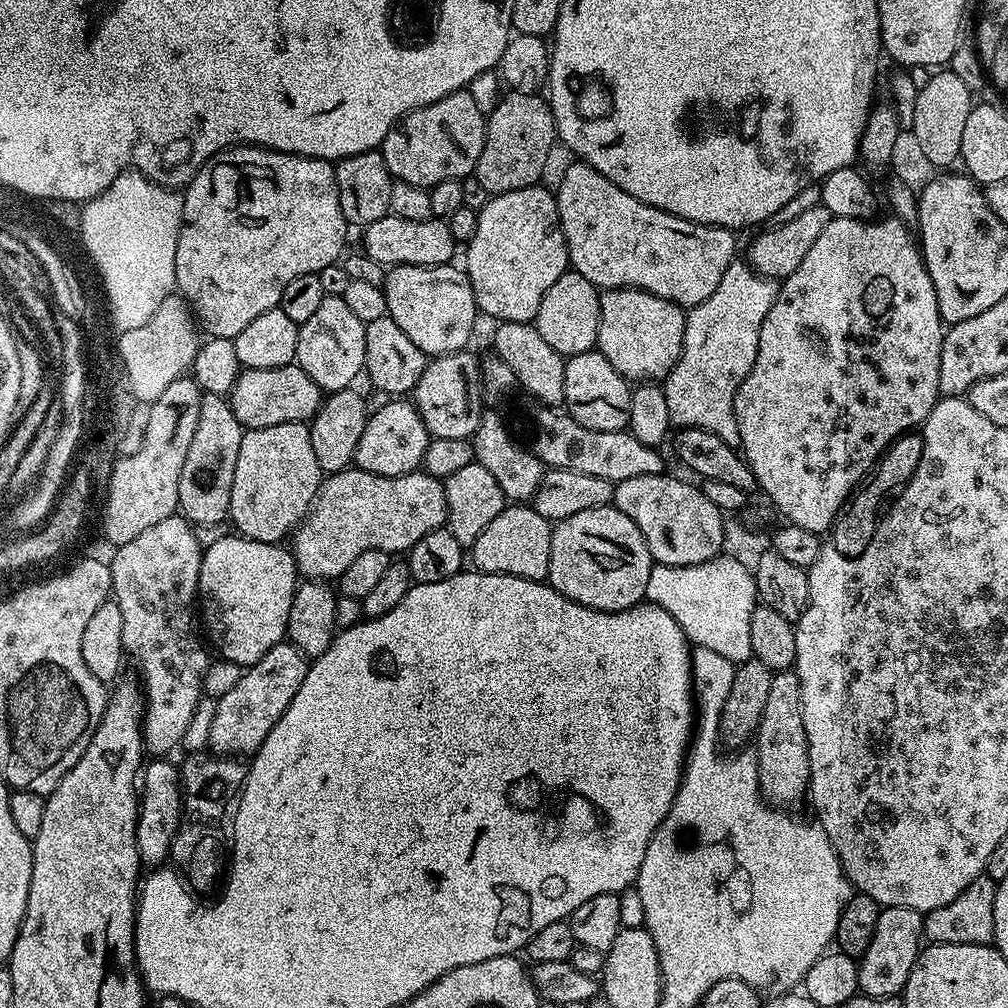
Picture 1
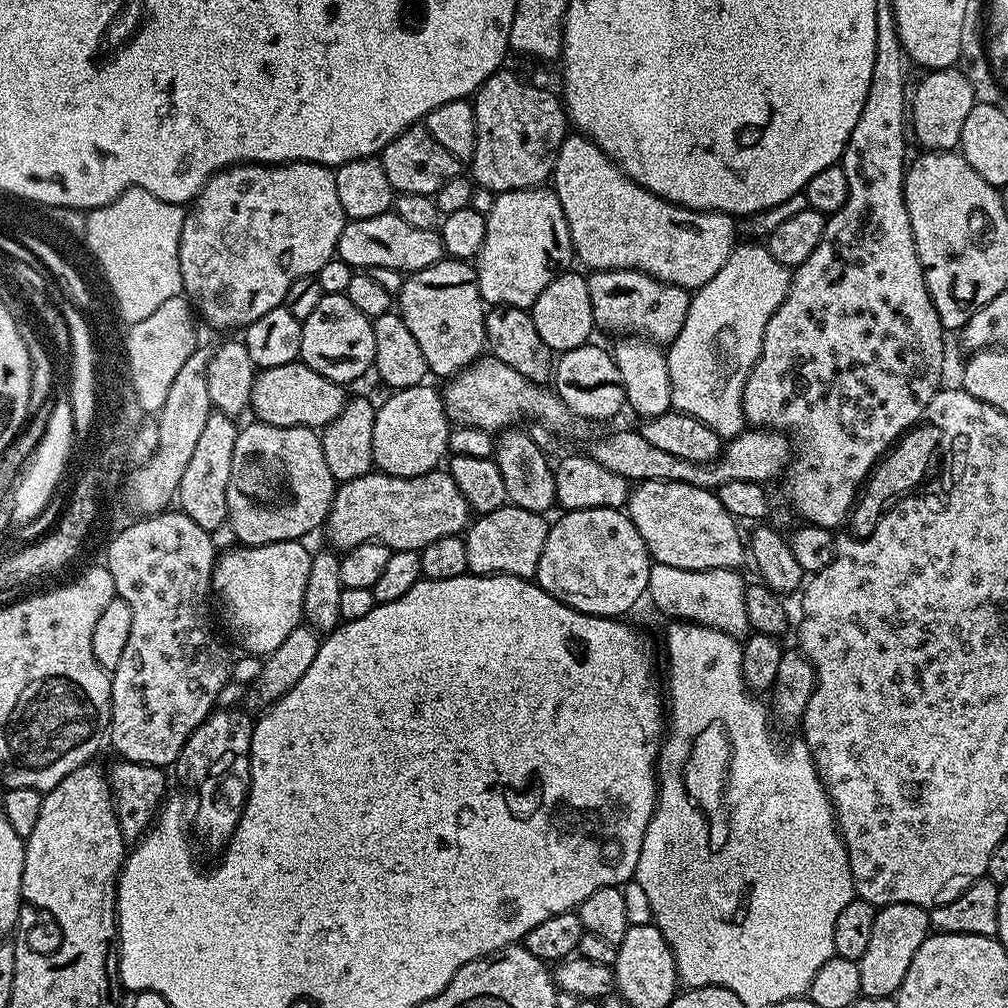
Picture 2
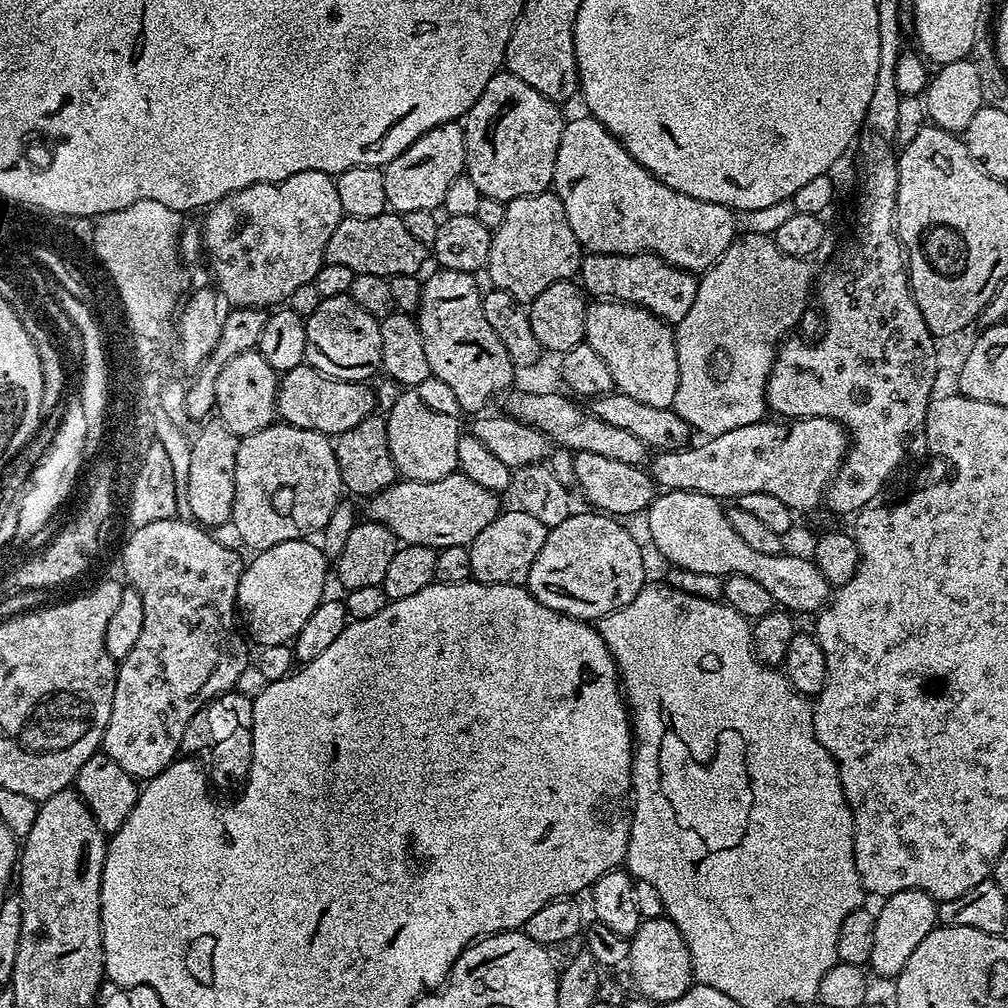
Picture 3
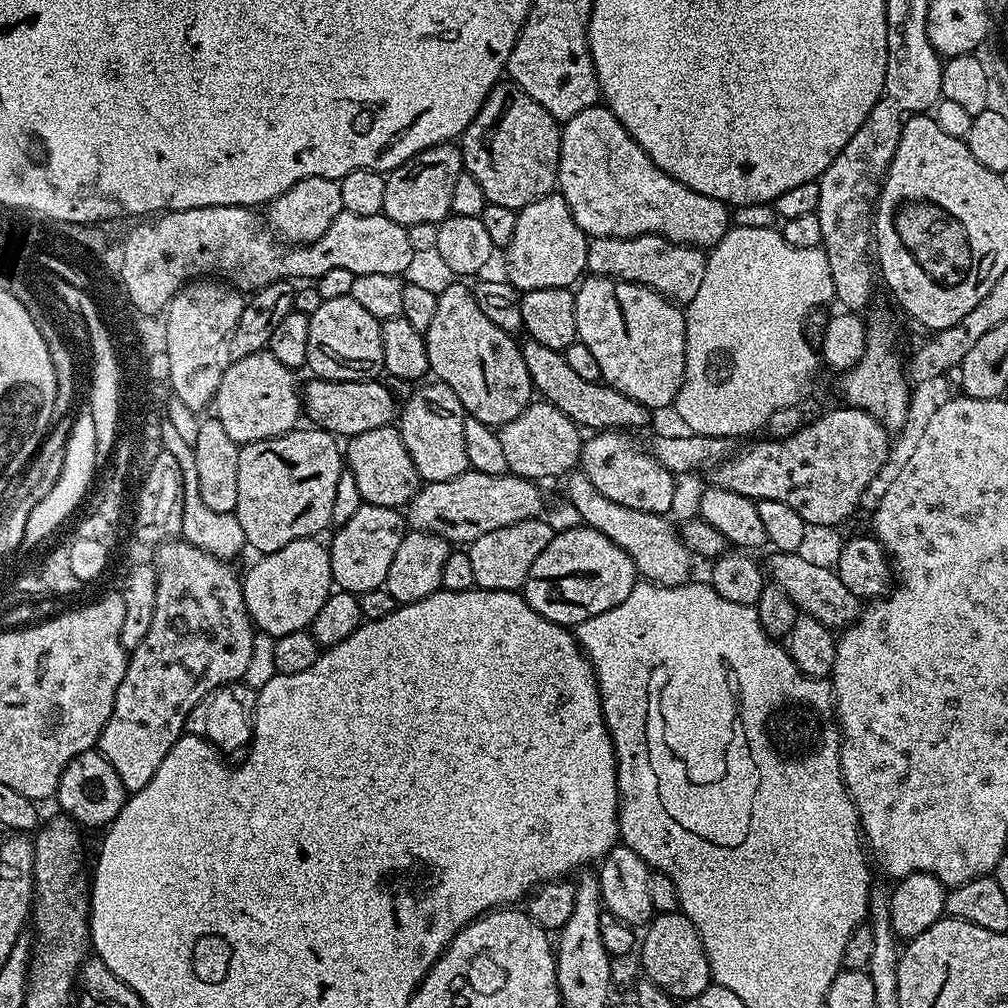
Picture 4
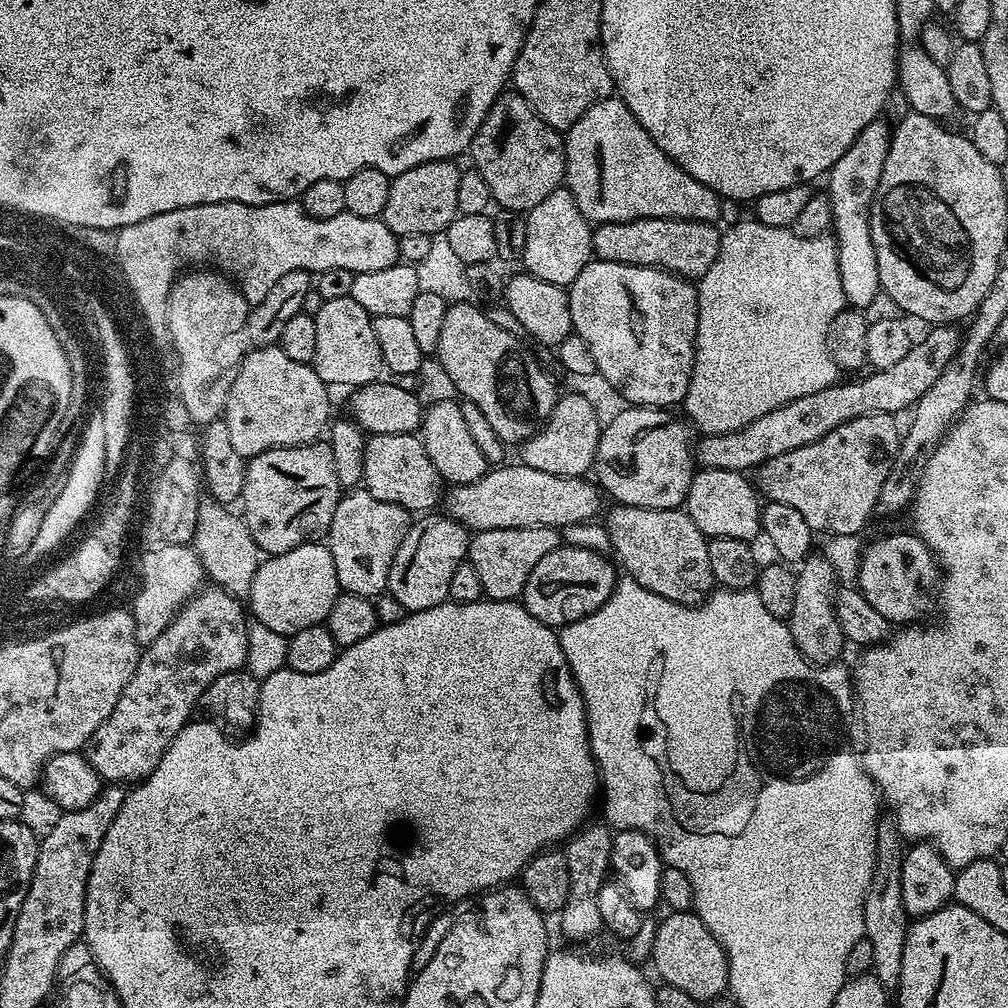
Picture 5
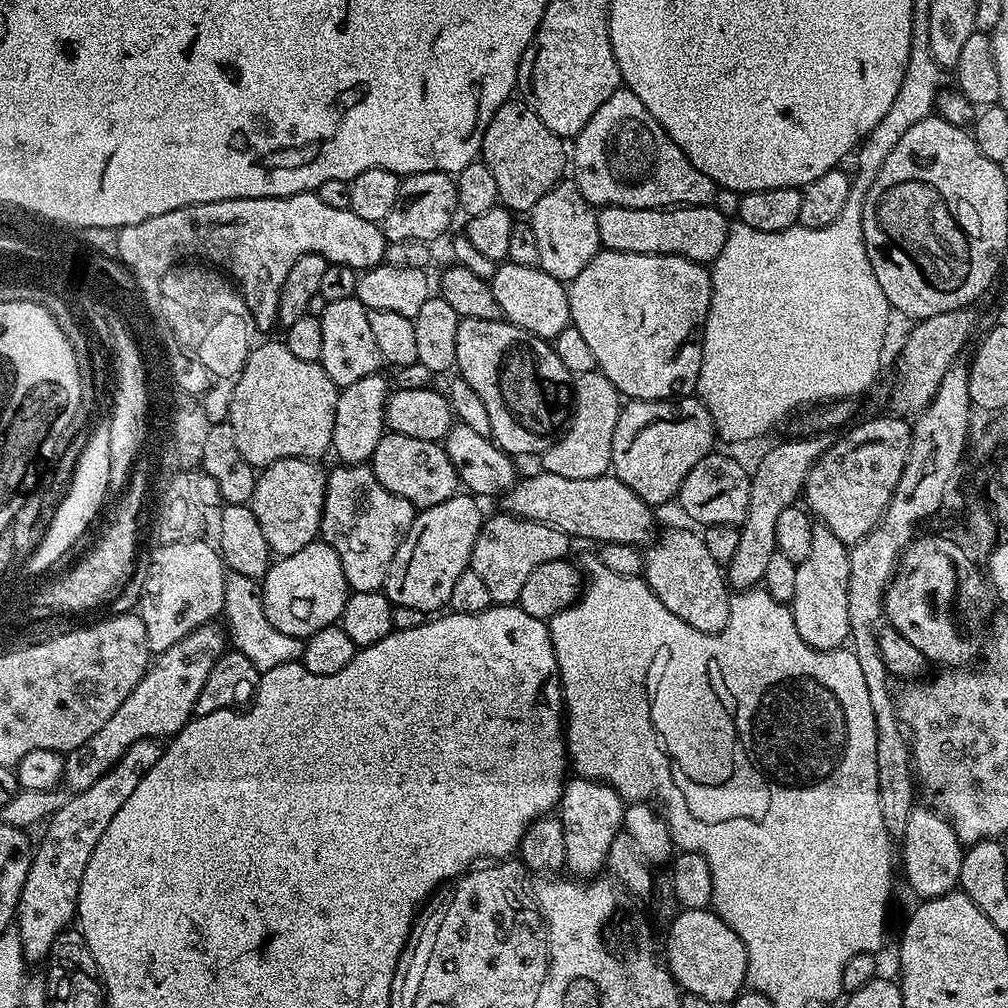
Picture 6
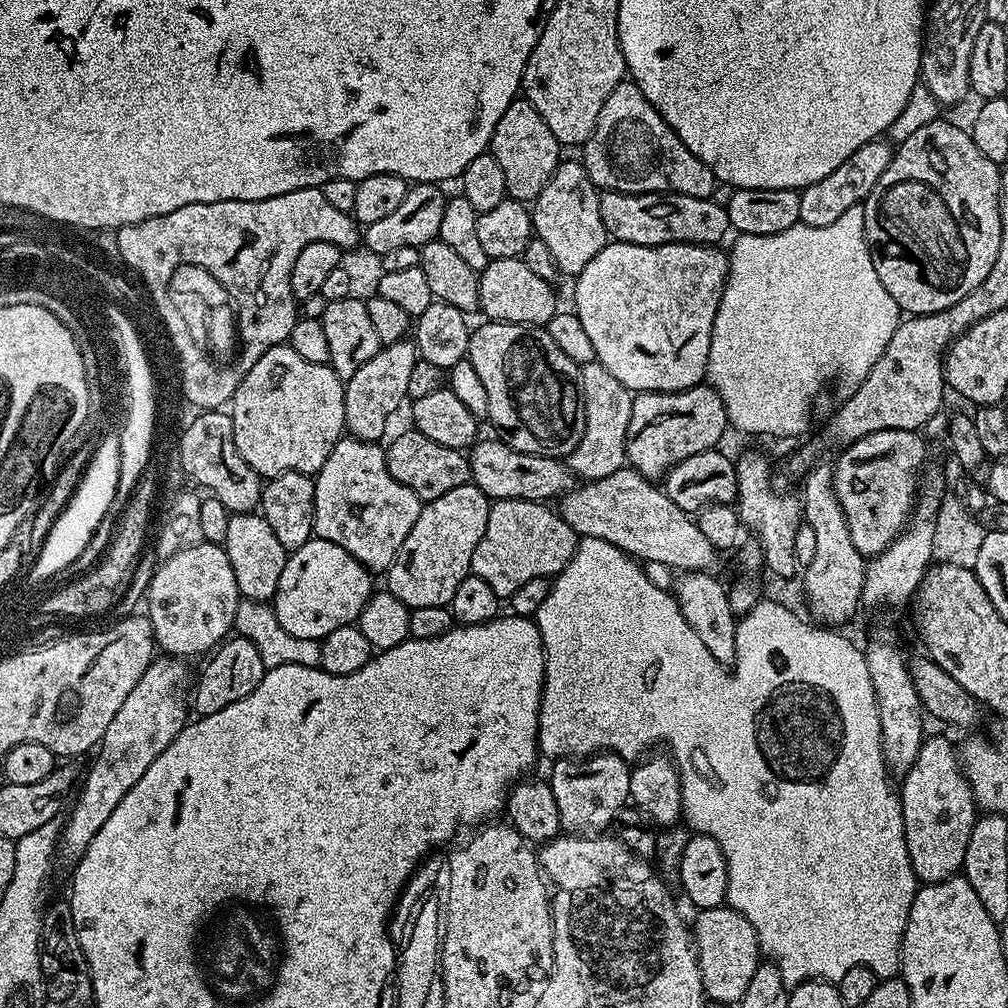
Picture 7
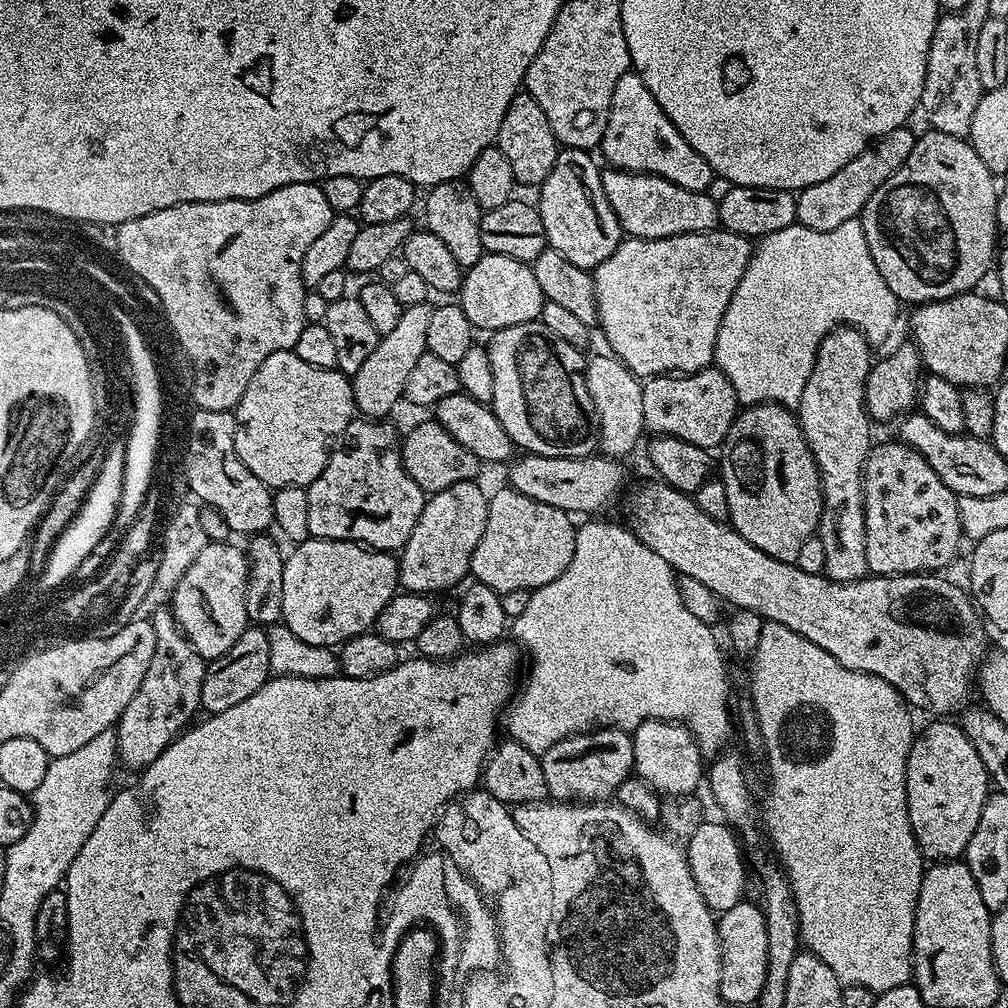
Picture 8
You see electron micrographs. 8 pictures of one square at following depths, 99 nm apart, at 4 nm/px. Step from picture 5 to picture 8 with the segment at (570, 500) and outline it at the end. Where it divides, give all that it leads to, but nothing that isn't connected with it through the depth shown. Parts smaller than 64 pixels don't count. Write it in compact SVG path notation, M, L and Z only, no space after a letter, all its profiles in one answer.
M663 482L655 483L640 484L629 494L626 524L633 535L670 565L673 572L710 586L710 590L714 590L714 594L725 605L732 604L733 609L754 610L754 614L758 614L766 622L781 624L800 632L802 638L812 639L814 646L822 646L822 650L826 650L826 654L833 656L842 666L874 674L890 682L890 686L894 686L894 690L913 709L936 712L932 714L944 718L952 714L948 712L959 713L969 703L968 695L971 692L973 695L980 663L988 655L990 645L988 636L984 633L985 621L967 591L951 585L940 574L869 574L862 580L851 580L845 584L824 578L819 581L820 596L824 601L817 606L816 613L812 616L811 632L804 626L804 583L809 579L806 570L802 570L796 563L778 562L778 558L762 554L758 546L750 546L750 542L746 542L742 534L734 531L731 524L702 514L689 493L679 492L677 488L671 488Z

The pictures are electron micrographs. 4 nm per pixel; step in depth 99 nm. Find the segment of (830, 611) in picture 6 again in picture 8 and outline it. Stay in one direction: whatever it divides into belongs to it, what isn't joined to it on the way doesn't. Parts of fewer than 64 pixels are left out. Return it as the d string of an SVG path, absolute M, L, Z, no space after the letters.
M841 326L830 329L822 338L816 351L816 361L810 370L810 378L806 378L806 386L802 390L802 398L798 405L800 429L812 451L816 469L820 472L820 489L824 495L822 514L818 535L826 554L823 575L830 580L845 584L851 580L862 580L869 575L866 562L866 532L864 526L864 460L868 449L874 443L873 425L867 410L864 409L864 387L868 371L874 363L873 349L863 332L856 328Z

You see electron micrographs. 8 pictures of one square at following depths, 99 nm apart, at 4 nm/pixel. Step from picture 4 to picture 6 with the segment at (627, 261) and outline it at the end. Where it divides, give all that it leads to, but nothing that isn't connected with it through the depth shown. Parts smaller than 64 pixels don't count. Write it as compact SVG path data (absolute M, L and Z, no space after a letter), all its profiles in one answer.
M610 206L596 213L598 238L601 249L610 252L633 252L634 254L654 254L655 256L681 256L708 266L722 254L730 227L729 217L724 216L715 206L690 206L689 208L627 208Z

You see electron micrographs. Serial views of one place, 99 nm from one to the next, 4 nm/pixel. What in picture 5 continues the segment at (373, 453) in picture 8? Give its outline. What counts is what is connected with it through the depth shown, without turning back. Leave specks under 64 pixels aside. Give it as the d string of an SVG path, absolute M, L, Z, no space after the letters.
M362 486L345 491L326 533L341 589L369 598L381 595L387 589L390 566L394 554L398 554L398 546L402 546L402 538L406 538L409 523L410 513L402 506L378 502L378 498Z

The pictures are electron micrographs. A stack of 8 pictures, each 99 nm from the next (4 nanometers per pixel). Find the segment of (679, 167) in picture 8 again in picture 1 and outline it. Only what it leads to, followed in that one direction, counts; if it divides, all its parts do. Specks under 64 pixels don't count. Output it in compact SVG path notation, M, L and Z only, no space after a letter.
M583 162L572 163L576 164L565 170L560 185L554 188L560 229L568 243L571 271L582 274L582 278L586 278L586 282L590 282L598 290L637 288L643 292L658 294L658 298L666 298L685 310L706 302L706 298L710 298L710 294L718 290L718 282L722 282L726 266L737 259L737 233L733 229L719 228L713 224L695 224L666 210L646 206L638 202L634 194L626 194L626 190L614 186L610 178L598 174L590 165Z

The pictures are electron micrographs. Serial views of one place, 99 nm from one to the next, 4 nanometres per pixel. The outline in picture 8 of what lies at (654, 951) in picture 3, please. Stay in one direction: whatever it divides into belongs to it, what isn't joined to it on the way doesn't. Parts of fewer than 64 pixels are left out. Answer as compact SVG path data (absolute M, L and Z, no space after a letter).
M741 900L734 910L726 910L718 916L720 998L725 1005L755 1005L766 982L766 918L763 907L759 903L751 904L750 900Z

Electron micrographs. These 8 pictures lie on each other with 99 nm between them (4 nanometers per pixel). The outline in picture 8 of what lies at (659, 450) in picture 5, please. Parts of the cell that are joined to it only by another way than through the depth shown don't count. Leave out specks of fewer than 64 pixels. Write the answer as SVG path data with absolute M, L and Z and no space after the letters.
M715 366L704 368L701 372L687 374L669 374L645 379L642 383L642 418L649 433L657 436L673 436L682 442L690 442L699 448L715 449L723 445L726 434L734 422L738 411L738 401L734 386Z

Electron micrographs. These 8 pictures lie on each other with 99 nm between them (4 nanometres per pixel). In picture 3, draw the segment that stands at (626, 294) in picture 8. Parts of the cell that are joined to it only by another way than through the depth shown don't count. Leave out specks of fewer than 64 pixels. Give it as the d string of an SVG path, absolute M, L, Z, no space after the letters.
M600 298L589 303L586 310L584 339L606 358L615 391L646 406L671 408L674 394L678 394L678 354L673 325L637 304Z

